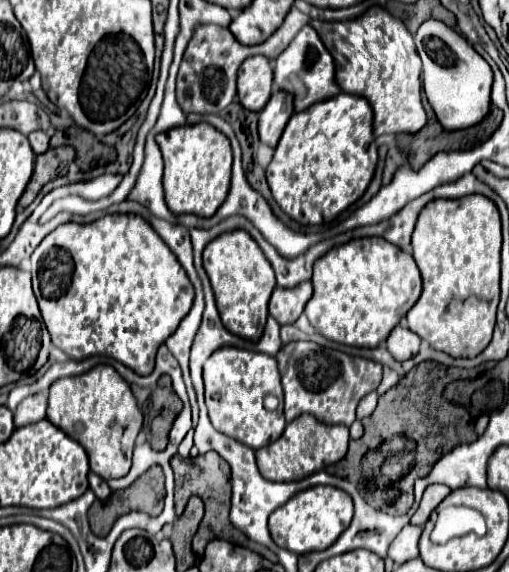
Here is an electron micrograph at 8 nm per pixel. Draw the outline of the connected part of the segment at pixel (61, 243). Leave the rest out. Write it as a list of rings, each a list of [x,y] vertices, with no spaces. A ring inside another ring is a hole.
[[[129,213],[105,215],[89,225],[69,221],[51,231],[35,251],[41,257],[41,313],[53,345],[63,349],[71,359],[105,355],[139,375],[149,375],[155,367],[159,345],[175,333],[193,303],[193,285],[185,269],[177,263],[177,257],[153,227],[149,227],[139,215]]]

